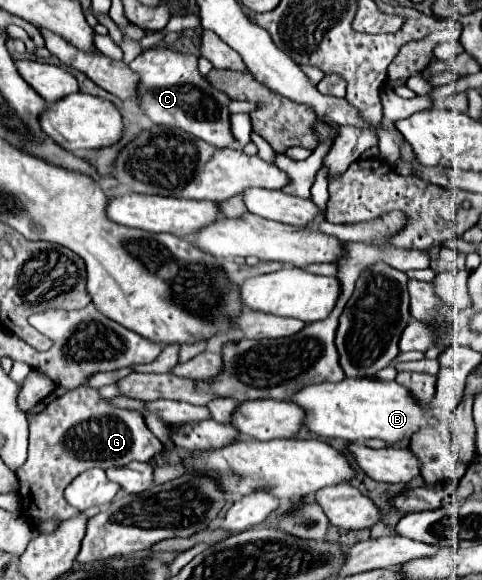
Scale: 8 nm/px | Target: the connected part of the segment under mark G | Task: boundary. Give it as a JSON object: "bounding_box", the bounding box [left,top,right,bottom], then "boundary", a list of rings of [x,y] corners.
{"bounding_box":[17,386,163,530],"boundary":[[[91,386],[69,390],[67,394],[51,400],[43,412],[29,418],[29,456],[17,470],[23,512],[33,516],[35,530],[49,518],[73,518],[79,510],[63,498],[63,492],[73,478],[89,468],[107,470],[113,466],[127,466],[133,460],[149,462],[163,448],[139,412],[109,404],[109,400]]]}

